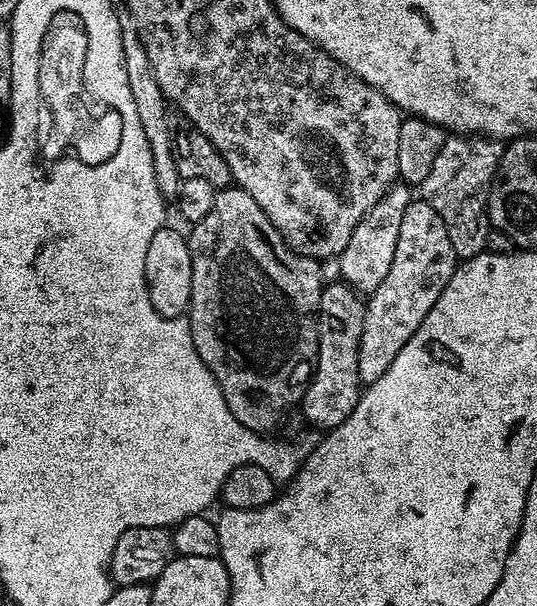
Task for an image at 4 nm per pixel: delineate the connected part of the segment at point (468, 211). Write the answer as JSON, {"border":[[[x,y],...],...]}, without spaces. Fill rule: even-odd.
{"border":[[[472,134],[446,137],[443,149],[431,164],[431,171],[419,186],[420,197],[441,216],[457,258],[469,260],[486,251],[491,225],[488,218],[490,186],[497,174],[504,143]]]}

